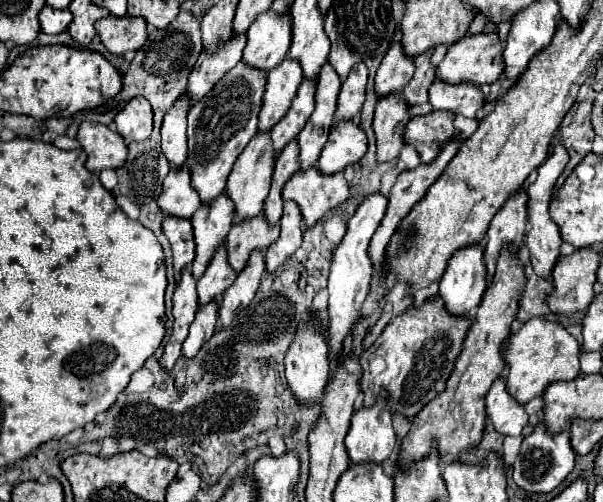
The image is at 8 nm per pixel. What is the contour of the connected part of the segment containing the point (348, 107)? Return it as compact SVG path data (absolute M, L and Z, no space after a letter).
M357 63L345 83L341 85L339 105L335 113L335 121L351 121L359 115L365 101L365 85L367 85L367 67L365 63Z

